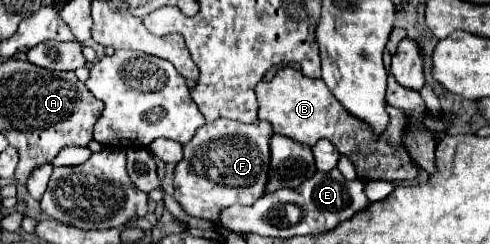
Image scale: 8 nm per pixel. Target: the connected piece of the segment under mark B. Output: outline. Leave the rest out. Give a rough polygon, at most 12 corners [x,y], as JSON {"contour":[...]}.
{"contour":[[293,67],[255,89],[259,119],[313,147],[329,139],[365,181],[417,179],[409,115],[347,113]]}

